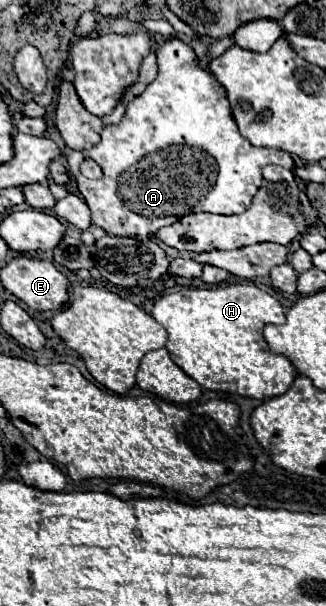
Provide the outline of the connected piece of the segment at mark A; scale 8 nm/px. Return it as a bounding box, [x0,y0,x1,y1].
[67,38,295,238]

